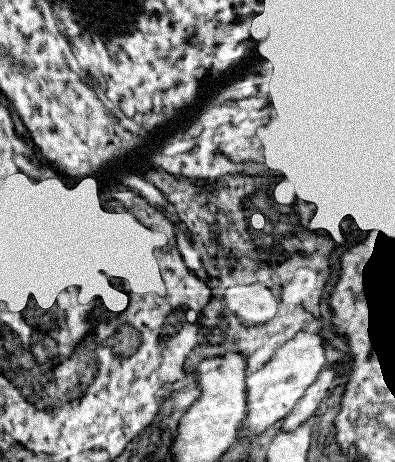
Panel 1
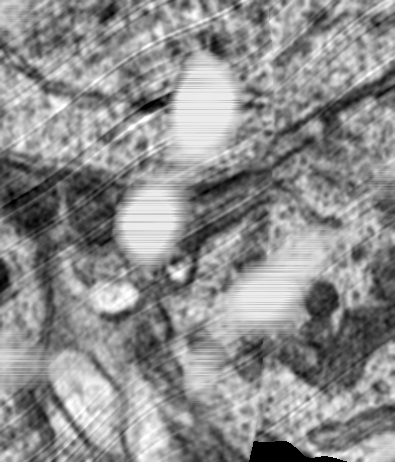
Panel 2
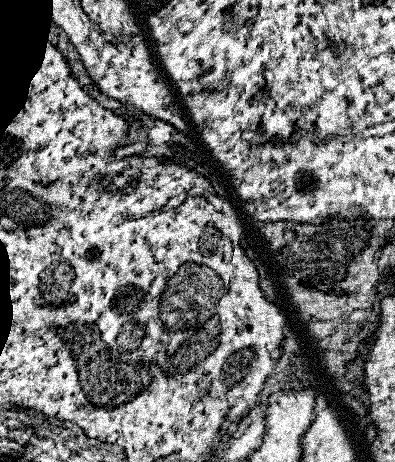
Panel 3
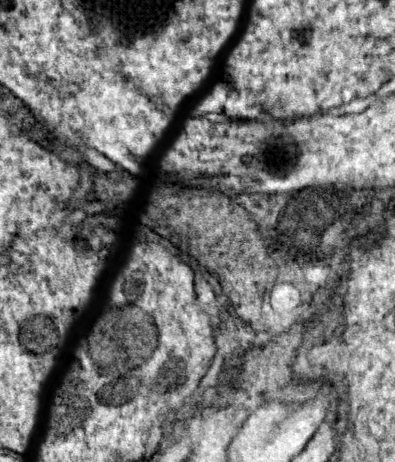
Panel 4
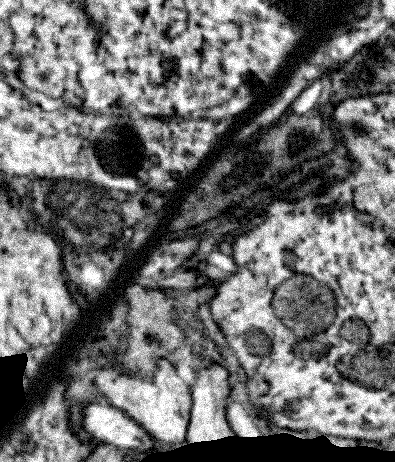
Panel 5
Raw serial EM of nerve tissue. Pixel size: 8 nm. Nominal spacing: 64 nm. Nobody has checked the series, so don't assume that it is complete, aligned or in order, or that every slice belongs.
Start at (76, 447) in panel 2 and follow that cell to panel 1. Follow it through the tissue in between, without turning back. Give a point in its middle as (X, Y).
(307, 405)

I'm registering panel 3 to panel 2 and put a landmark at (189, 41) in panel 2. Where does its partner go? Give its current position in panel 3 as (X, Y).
(264, 54)

